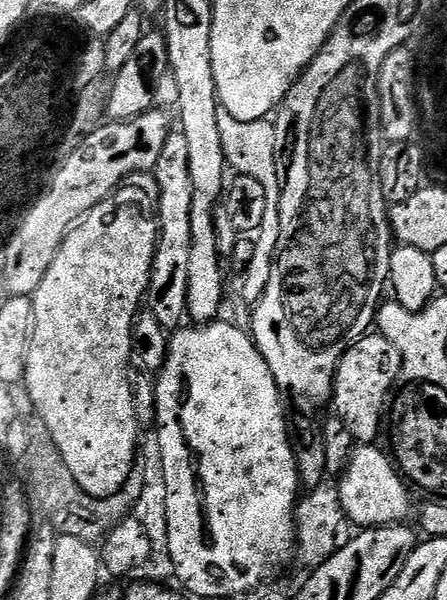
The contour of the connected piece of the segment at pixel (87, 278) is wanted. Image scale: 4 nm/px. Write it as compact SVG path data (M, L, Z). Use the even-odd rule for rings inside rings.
M152 173L132 175L128 184L122 185L113 191L108 198L104 198L90 214L85 215L76 226L70 230L69 235L63 240L55 260L51 260L51 268L47 268L47 276L43 276L43 284L31 296L33 303L33 329L29 340L29 351L25 357L24 386L30 394L32 409L37 409L41 417L40 425L49 434L52 442L57 446L61 457L71 468L71 476L91 496L106 498L123 488L127 476L133 471L133 464L138 457L139 425L135 414L133 403L133 382L131 371L129 372L129 360L134 357L133 350L133 326L138 315L142 313L143 303L149 293L149 281L153 271L153 257L157 251L157 236L159 223L157 220L157 180Z

